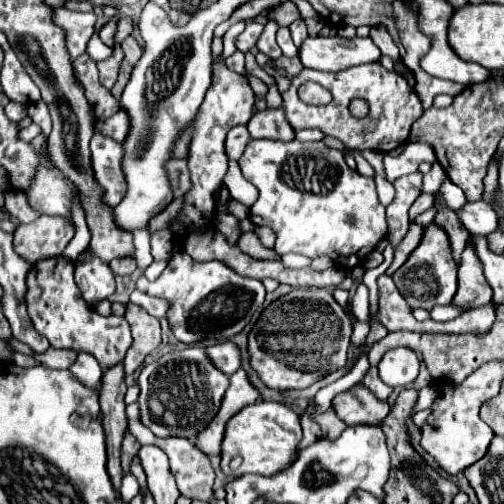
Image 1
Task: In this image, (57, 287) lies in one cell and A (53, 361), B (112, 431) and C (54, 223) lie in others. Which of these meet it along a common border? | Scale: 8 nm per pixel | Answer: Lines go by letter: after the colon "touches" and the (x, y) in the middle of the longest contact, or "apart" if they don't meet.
A: touches (65, 348)
B: touches (113, 366)
C: touches (47, 258)

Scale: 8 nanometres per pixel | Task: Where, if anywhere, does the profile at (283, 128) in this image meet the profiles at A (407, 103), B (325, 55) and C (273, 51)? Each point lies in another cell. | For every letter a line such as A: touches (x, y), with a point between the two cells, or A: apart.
A: touches (287, 120)
B: apart
C: apart

